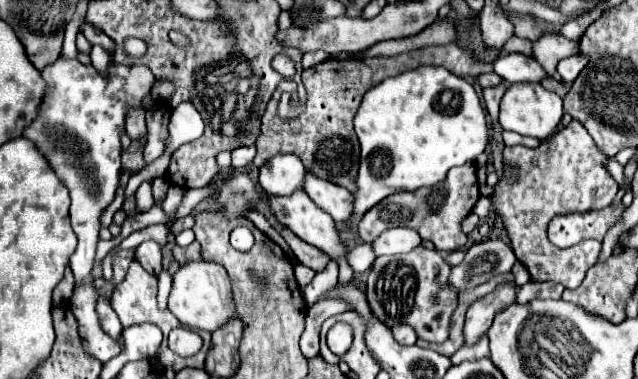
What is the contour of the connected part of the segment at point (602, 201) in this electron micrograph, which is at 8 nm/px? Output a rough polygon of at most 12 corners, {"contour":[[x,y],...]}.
{"contour":[[573,119],[535,149],[505,147],[495,185],[531,281],[575,289],[601,242],[561,249],[557,215],[611,205],[619,185]]}

